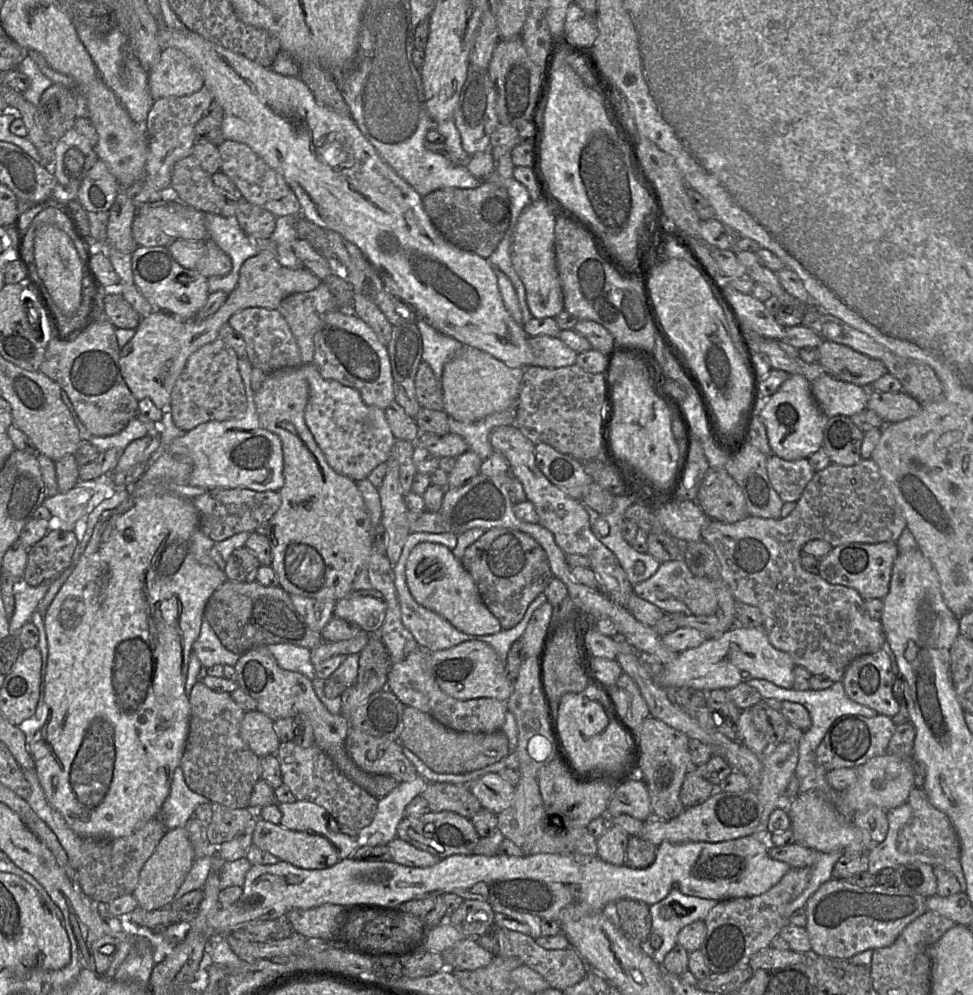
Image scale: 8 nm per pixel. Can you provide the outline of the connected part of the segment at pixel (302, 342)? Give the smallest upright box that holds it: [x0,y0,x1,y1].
[277,283,339,364]

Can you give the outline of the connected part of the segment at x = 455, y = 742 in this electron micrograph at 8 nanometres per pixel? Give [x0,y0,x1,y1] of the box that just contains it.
[399,706,510,774]

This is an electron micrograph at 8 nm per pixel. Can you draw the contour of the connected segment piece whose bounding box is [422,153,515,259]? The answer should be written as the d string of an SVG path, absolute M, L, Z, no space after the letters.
M511 153L493 154L493 170L473 189L445 187L422 198L425 212L441 235L453 245L489 258L504 237L511 219L511 201L506 181L513 177Z

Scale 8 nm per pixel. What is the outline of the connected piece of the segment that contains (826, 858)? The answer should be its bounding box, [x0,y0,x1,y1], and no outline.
[785,851,843,923]

